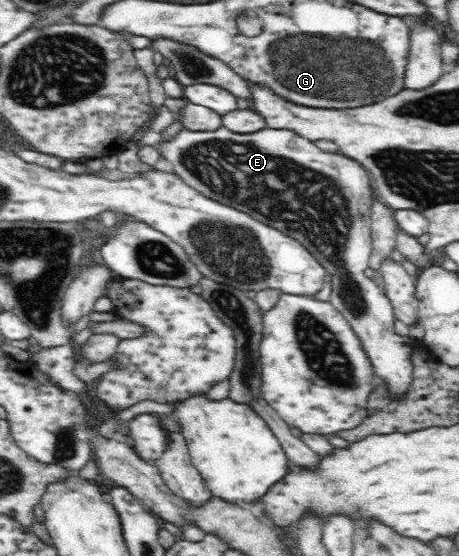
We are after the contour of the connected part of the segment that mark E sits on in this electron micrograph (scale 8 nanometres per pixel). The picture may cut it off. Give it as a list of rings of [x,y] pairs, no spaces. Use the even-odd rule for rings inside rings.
[[[223,127],[210,131],[181,129],[172,140],[167,140],[167,142],[161,141],[157,146],[160,153],[163,153],[163,157],[173,165],[175,174],[179,175],[189,186],[194,187],[195,190],[199,190],[203,196],[215,199],[217,202],[222,202],[225,206],[231,206],[231,208],[235,208],[235,210],[243,210],[245,214],[251,214],[255,220],[259,220],[259,222],[263,222],[263,224],[267,224],[267,226],[273,226],[273,228],[281,230],[283,234],[291,236],[291,238],[301,242],[303,247],[307,248],[307,251],[326,268],[326,271],[332,277],[332,294],[329,301],[341,313],[341,316],[347,321],[348,326],[351,326],[352,333],[357,337],[357,340],[361,342],[361,350],[363,350],[363,353],[367,356],[367,361],[371,372],[373,372],[373,376],[375,376],[376,384],[379,384],[377,388],[383,388],[384,396],[391,402],[397,402],[399,398],[402,398],[403,394],[405,394],[407,390],[409,390],[409,386],[411,386],[414,372],[412,362],[412,355],[414,354],[413,346],[417,341],[410,336],[402,337],[395,333],[393,325],[396,318],[394,317],[390,300],[385,296],[384,290],[379,283],[365,276],[369,254],[371,254],[371,204],[373,204],[375,200],[374,186],[373,183],[371,183],[369,171],[355,159],[341,155],[339,152],[328,153],[319,150],[314,142],[297,136],[292,130],[279,130],[278,128],[273,129],[270,127],[252,131],[249,134],[237,134]],[[289,178],[297,184],[295,190],[289,188]]]

